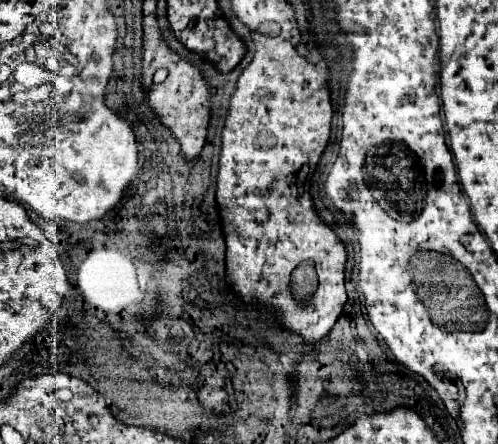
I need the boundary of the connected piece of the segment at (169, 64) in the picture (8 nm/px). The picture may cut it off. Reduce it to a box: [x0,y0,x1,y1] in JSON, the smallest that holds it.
[142,22,210,160]

